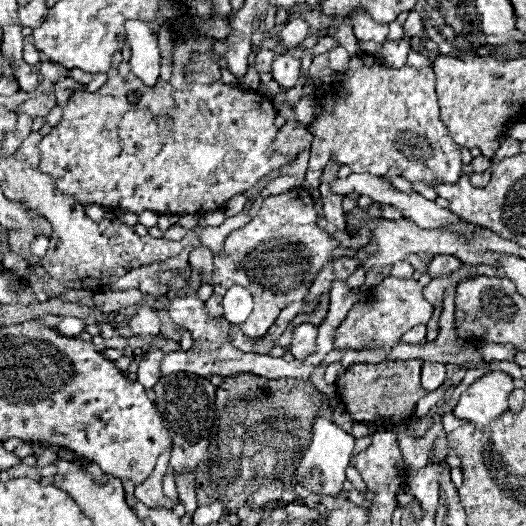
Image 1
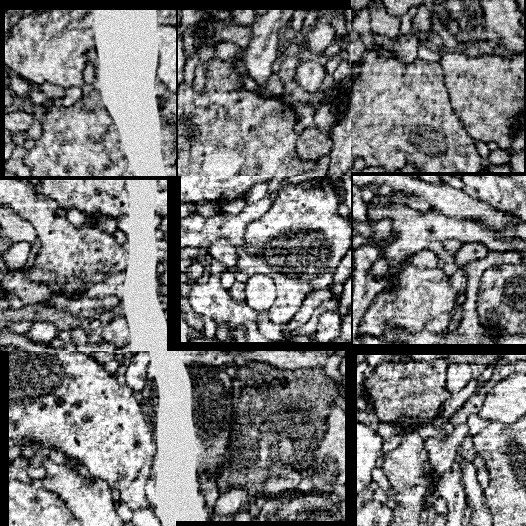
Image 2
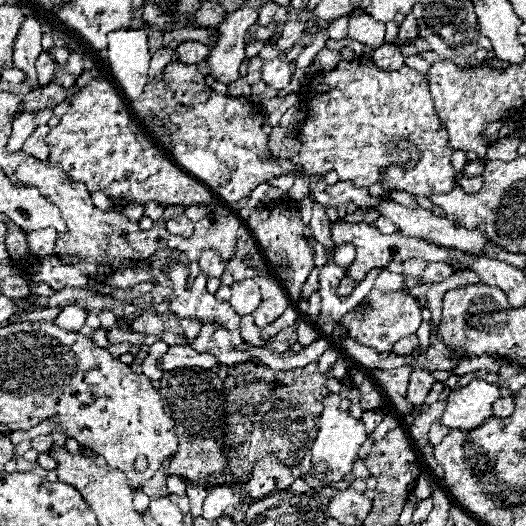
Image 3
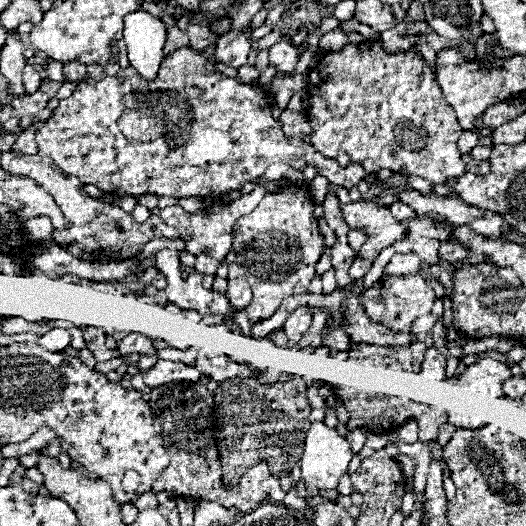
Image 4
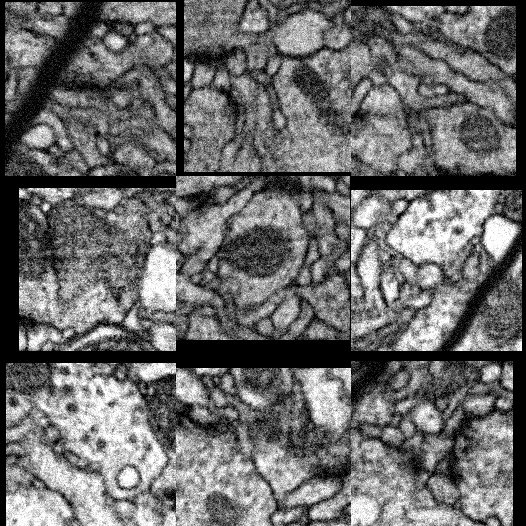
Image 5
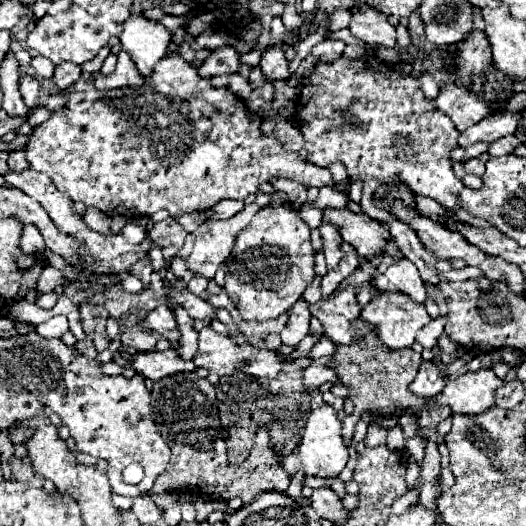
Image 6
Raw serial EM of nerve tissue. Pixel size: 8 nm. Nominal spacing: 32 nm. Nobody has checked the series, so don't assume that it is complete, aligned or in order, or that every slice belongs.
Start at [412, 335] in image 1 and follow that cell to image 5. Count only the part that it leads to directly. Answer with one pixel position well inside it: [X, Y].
[409, 162]

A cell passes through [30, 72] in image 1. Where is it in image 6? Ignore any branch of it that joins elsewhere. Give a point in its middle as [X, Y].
[29, 85]

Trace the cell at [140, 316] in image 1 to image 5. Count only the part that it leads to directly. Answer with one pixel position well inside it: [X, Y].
[131, 155]

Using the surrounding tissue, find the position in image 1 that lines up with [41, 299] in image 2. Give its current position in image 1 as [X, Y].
[64, 292]

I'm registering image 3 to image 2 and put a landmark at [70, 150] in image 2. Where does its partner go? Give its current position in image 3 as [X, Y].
[97, 125]

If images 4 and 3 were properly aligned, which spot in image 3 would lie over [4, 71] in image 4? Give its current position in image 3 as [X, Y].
[18, 62]

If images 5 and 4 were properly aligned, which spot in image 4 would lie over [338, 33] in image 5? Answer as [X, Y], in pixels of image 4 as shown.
[514, 381]

